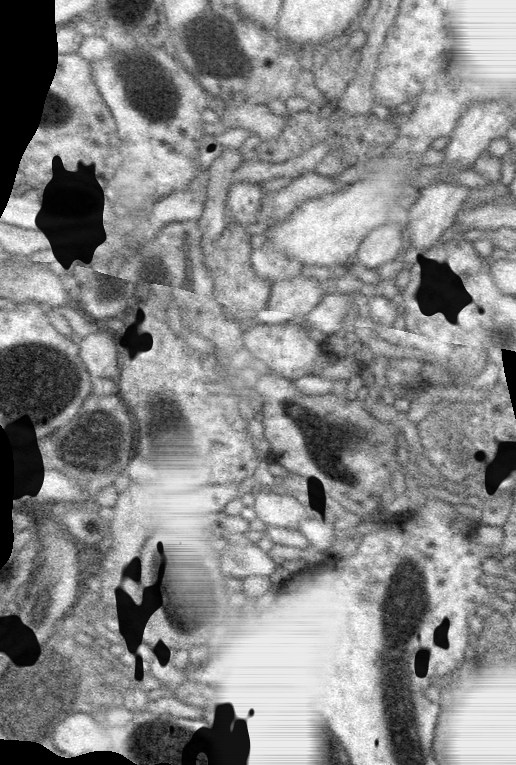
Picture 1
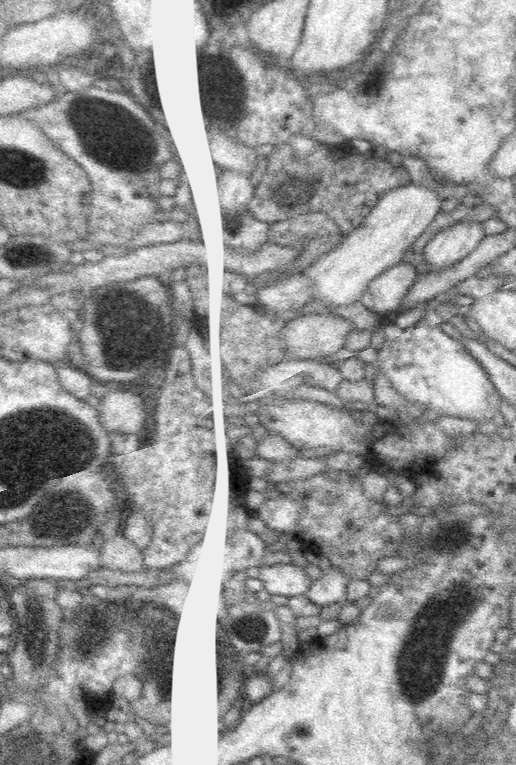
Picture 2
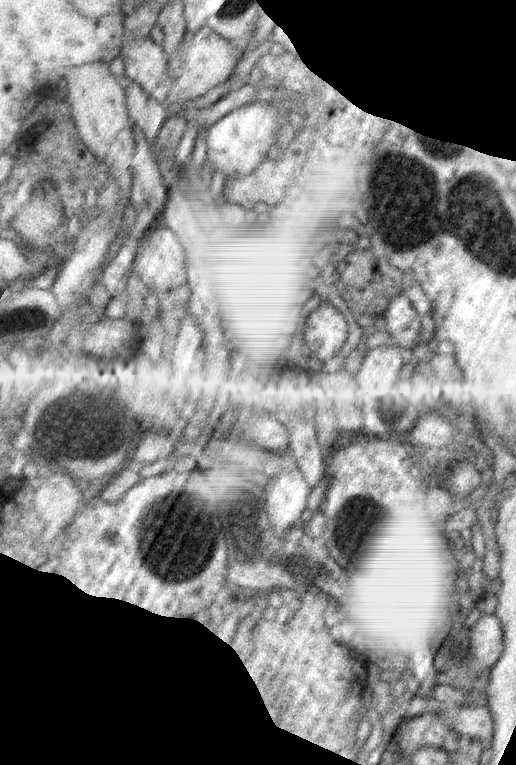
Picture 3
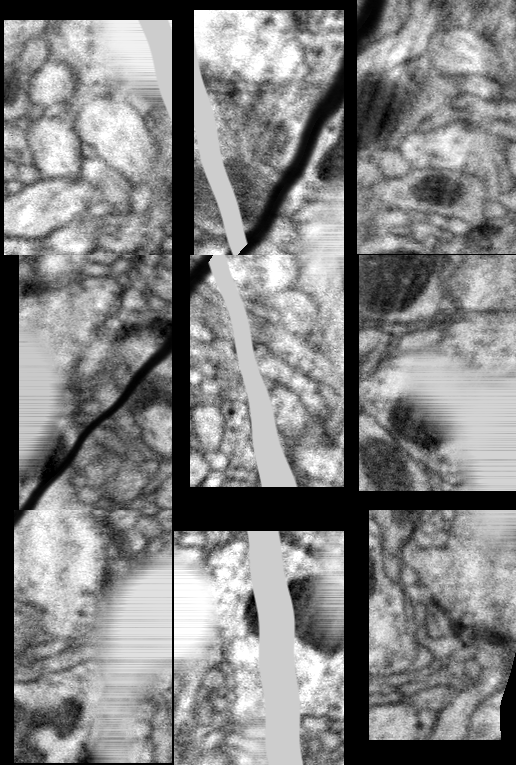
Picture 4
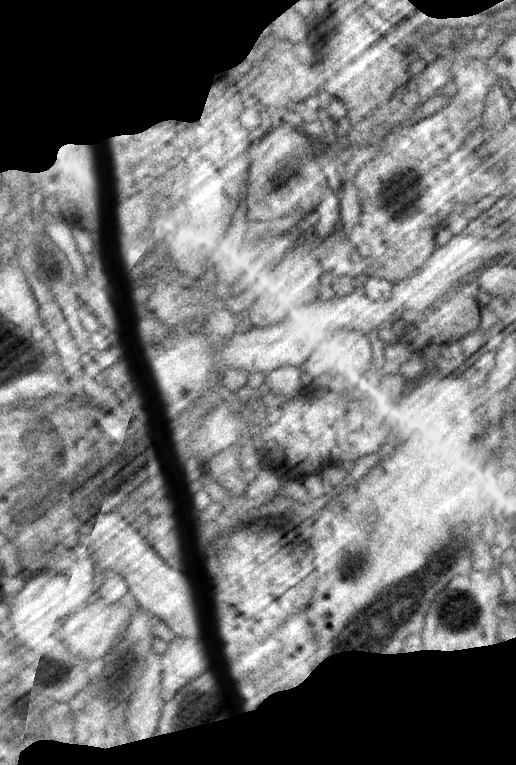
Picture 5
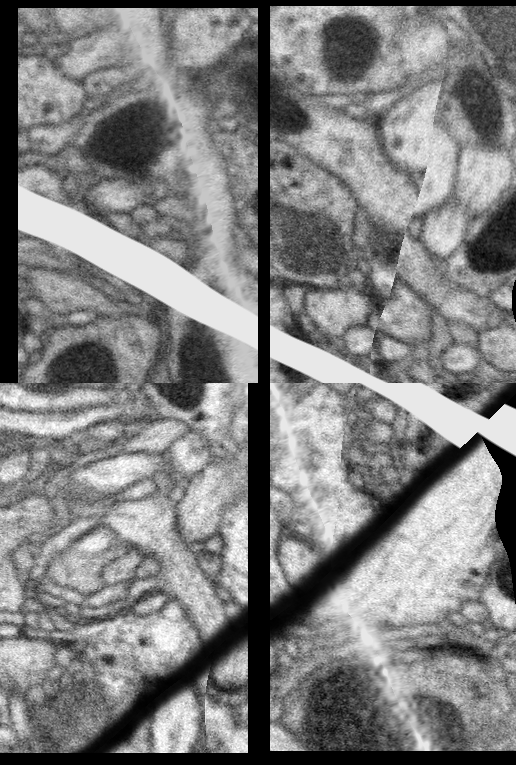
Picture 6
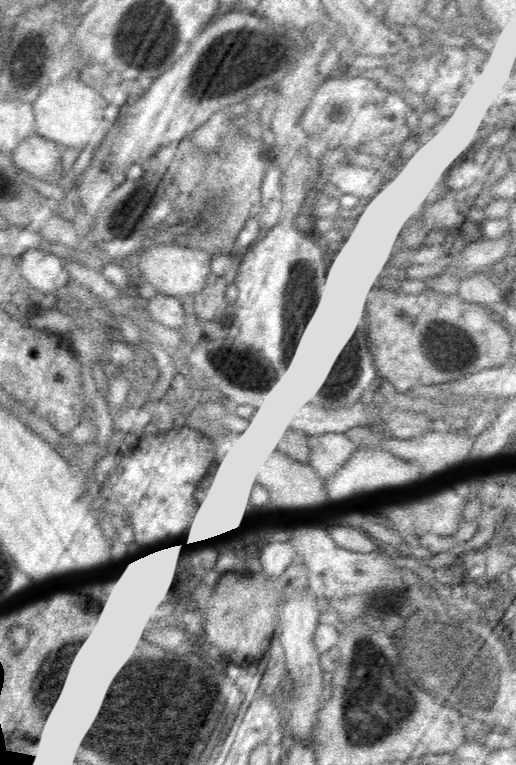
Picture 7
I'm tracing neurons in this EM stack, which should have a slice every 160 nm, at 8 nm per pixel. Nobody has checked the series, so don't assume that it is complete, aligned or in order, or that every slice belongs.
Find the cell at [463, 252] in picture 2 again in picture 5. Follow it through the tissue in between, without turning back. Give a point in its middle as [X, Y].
[92, 630]

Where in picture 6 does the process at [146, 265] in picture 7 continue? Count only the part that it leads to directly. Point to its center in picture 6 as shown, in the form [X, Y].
[332, 311]

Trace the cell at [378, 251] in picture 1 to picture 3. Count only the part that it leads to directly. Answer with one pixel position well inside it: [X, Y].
[149, 197]

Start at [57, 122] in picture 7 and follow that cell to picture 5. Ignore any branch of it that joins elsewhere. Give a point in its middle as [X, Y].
[45, 615]

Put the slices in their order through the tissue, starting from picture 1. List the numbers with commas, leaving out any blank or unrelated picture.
1, 2, 3, 4, 5, 6, 7

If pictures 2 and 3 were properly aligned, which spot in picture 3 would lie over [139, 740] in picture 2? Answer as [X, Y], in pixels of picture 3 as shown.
[477, 518]

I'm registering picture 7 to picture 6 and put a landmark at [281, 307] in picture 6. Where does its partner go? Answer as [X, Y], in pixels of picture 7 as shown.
[238, 282]

